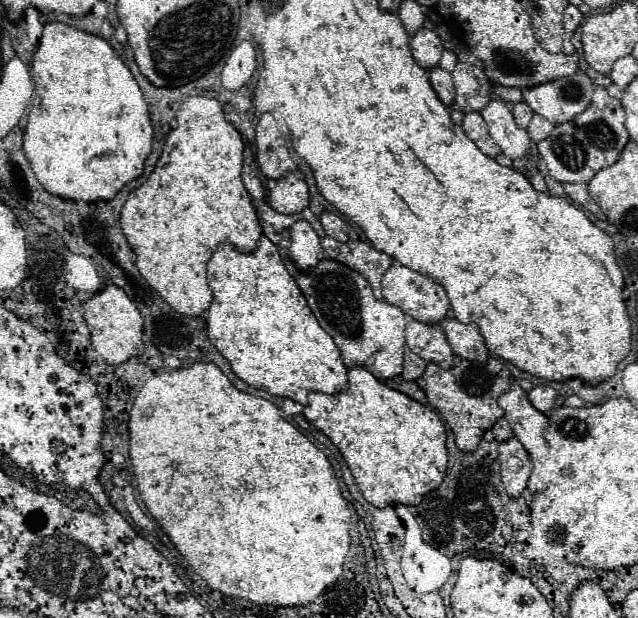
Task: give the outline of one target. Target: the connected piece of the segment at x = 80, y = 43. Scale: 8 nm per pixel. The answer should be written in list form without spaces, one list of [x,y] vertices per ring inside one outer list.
[[[45,27],[31,71],[37,95],[41,97],[41,107],[29,115],[23,149],[37,179],[49,193],[87,203],[109,201],[121,191],[121,187],[143,175],[145,161],[153,147],[149,107],[123,59],[113,55],[113,49],[105,39],[79,29]]]

